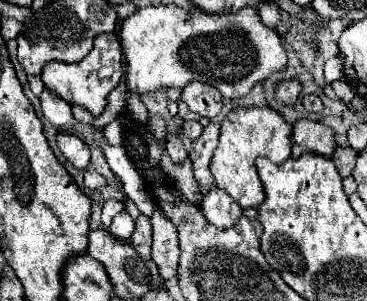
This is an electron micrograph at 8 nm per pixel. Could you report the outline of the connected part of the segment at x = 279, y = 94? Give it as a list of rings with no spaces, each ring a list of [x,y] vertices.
[[[288,79],[288,81],[282,81],[280,85],[278,85],[278,89],[276,89],[276,99],[278,101],[282,101],[282,103],[286,103],[286,105],[292,105],[292,103],[296,103],[296,99],[298,99],[298,95],[300,95],[300,83],[298,83],[298,79]]]

